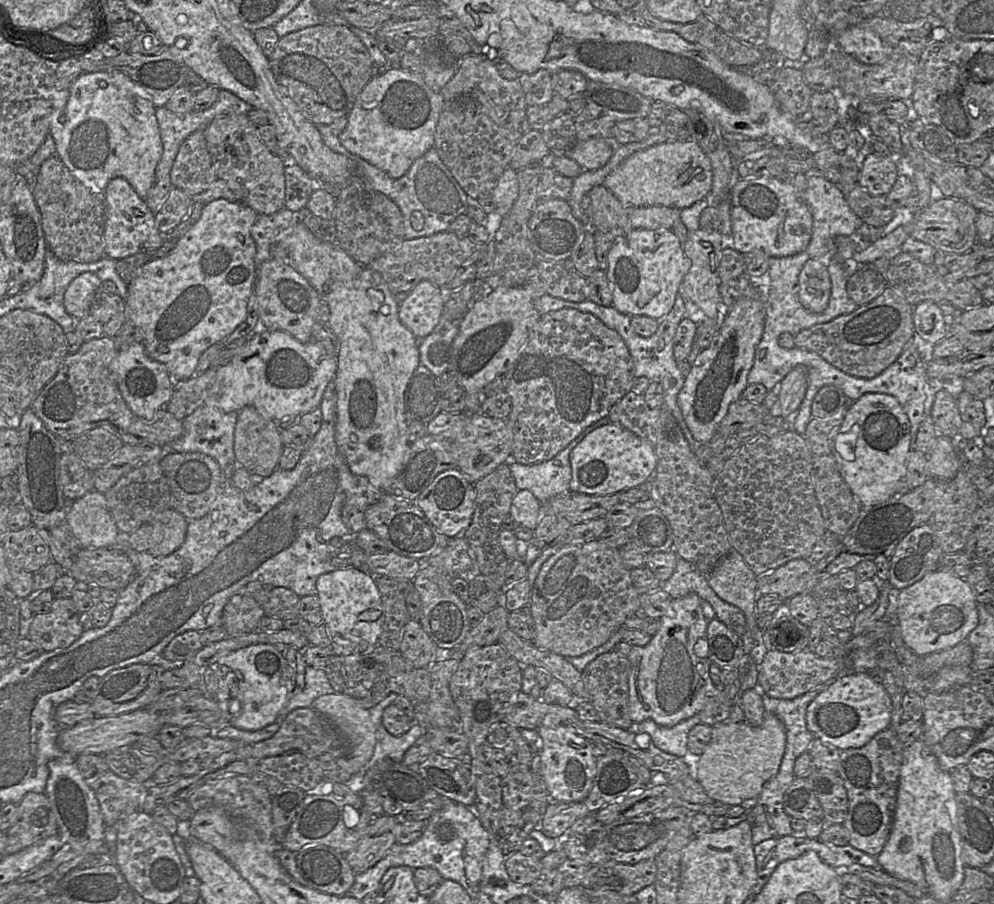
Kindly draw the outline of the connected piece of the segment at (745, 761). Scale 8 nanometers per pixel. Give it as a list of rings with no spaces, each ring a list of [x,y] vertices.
[[[766,711],[764,721],[758,727],[746,722],[726,721],[713,725],[711,740],[700,755],[697,780],[713,800],[729,806],[757,800],[764,785],[778,773],[785,746],[784,724],[776,715]]]

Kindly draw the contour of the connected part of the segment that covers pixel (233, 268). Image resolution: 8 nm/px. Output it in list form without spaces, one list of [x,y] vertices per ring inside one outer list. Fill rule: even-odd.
[[[223,198],[206,204],[199,220],[178,240],[175,248],[168,255],[144,264],[128,284],[126,321],[140,329],[148,356],[163,363],[174,380],[193,376],[201,354],[246,319],[248,300],[256,290],[256,244],[251,228],[258,215],[241,202]]]

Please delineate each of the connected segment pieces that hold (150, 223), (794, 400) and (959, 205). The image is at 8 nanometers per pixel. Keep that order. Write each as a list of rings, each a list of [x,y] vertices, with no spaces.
[[[122,177],[109,181],[105,191],[105,227],[104,227],[104,254],[113,260],[119,260],[149,249],[157,249],[163,244],[162,234],[158,231],[155,214],[149,209],[145,199],[139,197],[136,191]]]
[[[797,365],[779,383],[778,400],[770,410],[774,416],[790,419],[798,411],[805,396],[808,383],[808,369]]]
[[[943,197],[933,201],[913,223],[911,236],[933,246],[937,251],[963,254],[977,243],[976,218],[978,211],[966,201],[955,197]]]

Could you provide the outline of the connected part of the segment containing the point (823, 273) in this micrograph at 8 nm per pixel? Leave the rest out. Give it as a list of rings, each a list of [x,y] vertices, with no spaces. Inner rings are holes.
[[[808,260],[801,270],[799,283],[799,300],[803,307],[813,313],[822,313],[831,295],[831,280],[826,262]]]

